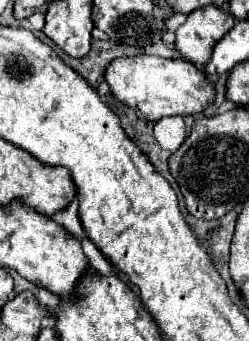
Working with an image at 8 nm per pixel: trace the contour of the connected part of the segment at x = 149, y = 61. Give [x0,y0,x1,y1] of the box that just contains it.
[105,54,215,122]

